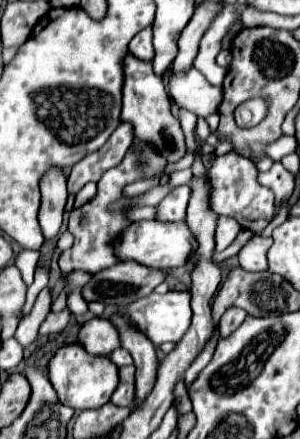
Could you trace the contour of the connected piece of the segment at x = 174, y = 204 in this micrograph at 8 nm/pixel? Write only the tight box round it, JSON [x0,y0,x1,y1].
[156,186,190,222]

